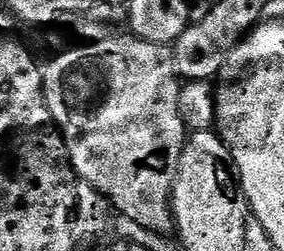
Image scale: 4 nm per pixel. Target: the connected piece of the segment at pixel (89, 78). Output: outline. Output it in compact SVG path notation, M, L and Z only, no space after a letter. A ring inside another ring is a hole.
M117 34L96 44L61 51L48 65L43 65L42 75L44 101L57 133L64 140L72 169L94 186L117 213L132 218L146 230L171 233L174 228L170 207L172 187L180 172L186 129L178 110L181 81L172 67L169 49L131 34Z

